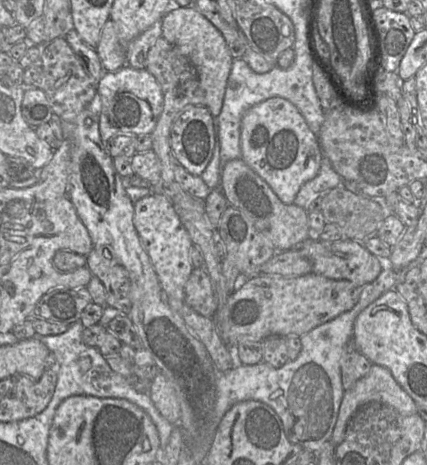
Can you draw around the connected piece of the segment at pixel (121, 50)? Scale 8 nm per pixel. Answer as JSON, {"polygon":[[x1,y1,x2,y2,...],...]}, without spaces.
{"polygon":[[108,20,101,31,96,47,105,72,115,72,126,65,126,49,121,45,115,23]]}

